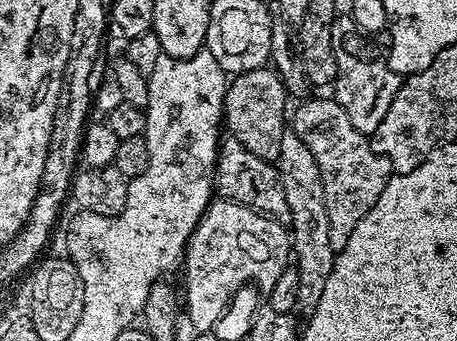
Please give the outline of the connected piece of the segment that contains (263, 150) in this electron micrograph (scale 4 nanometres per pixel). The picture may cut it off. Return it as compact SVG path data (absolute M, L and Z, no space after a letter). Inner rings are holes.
M269 67L236 74L225 90L223 125L228 136L239 139L251 155L259 155L264 161L276 162L283 135L287 132L285 92L287 86L280 73Z

